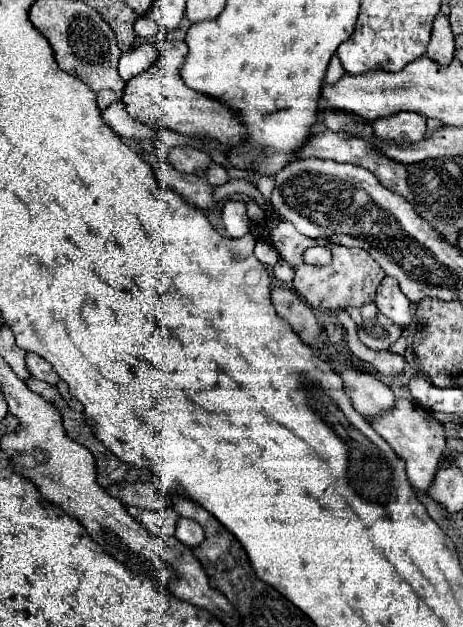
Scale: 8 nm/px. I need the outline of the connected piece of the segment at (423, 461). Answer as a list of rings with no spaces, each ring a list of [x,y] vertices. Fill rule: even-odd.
[[[397,398],[391,412],[369,418],[369,424],[395,450],[395,454],[401,460],[405,460],[407,478],[409,478],[411,486],[415,486],[421,492],[427,492],[429,482],[433,480],[433,476],[439,468],[441,456],[445,454],[445,438],[447,436],[445,436],[445,428],[441,426],[441,422],[437,422],[431,412],[421,410],[421,406],[417,406],[413,400]]]

